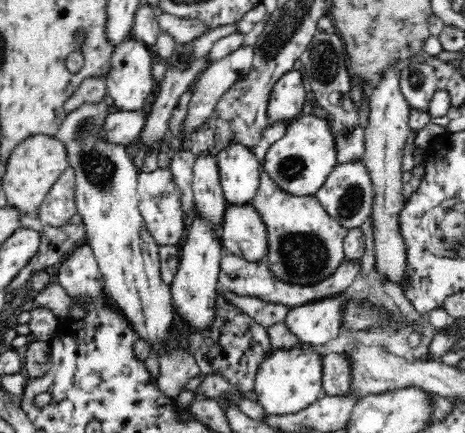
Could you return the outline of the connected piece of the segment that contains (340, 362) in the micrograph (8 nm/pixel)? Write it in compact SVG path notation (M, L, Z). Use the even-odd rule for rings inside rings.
M331 352L324 358L323 394L345 395L353 384L353 362L350 354Z

